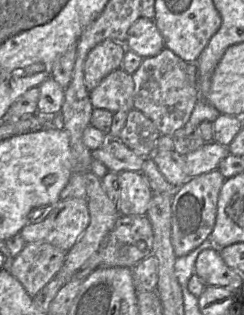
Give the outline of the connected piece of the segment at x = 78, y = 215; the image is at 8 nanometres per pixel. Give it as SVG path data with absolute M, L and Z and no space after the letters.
M60 199L46 219L27 224L19 233L26 243L50 243L68 252L90 222L87 199Z

